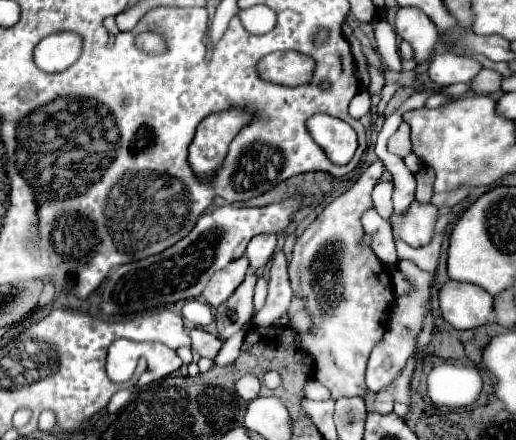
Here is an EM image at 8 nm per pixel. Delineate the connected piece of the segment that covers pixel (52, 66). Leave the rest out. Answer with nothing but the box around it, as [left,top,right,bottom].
[34,32,82,72]

